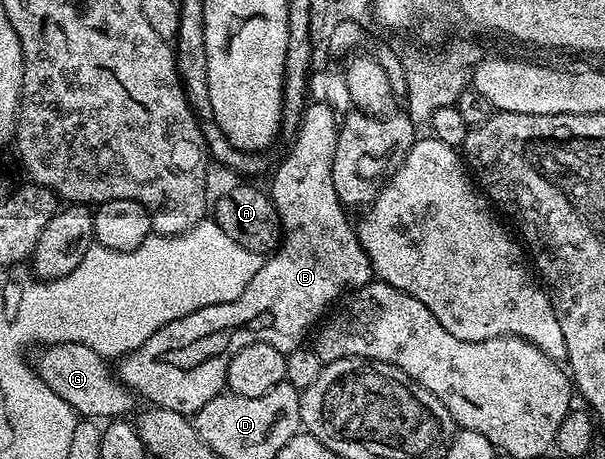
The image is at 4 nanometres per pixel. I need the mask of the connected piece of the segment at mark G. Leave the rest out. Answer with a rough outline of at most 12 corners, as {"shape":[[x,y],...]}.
{"shape":[[83,343],[44,346],[39,379],[82,418],[121,419],[134,394]]}

